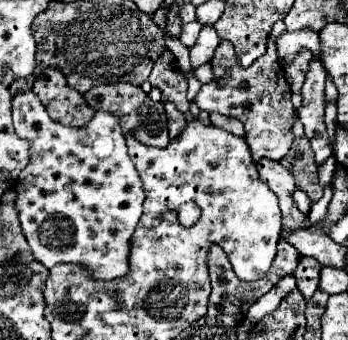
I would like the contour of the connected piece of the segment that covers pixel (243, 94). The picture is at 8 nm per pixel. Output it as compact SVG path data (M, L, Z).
M283 21L273 25L273 31L267 39L267 53L259 57L249 69L239 65L233 45L227 41L221 41L215 51L215 57L211 59L215 81L203 85L195 97L195 103L199 109L207 113L217 111L221 115L237 117L245 125L245 141L249 145L249 151L255 163L261 159L279 161L283 155L287 155L287 149L293 143L291 127L297 117L297 111L293 109L291 87L285 79L285 71L279 65L279 59L275 53L275 39L285 31L287 29Z

